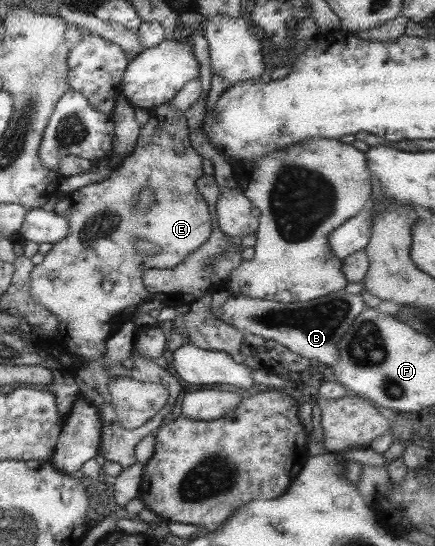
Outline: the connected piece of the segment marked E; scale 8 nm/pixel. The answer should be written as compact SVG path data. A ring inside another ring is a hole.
M169 101L149 112L146 125L140 126L135 148L121 161L117 170L111 171L105 180L85 184L68 196L60 197L53 212L67 220L69 232L65 238L53 243L42 261L31 269L29 296L32 302L57 318L56 335L61 340L63 351L86 362L100 358L108 338L124 322L133 320L136 307L148 300L148 292L141 283L143 270L173 268L209 238L215 221L196 186L197 179L203 174L202 158L189 145L185 115L172 110ZM141 188L151 188L152 206L136 212ZM137 240L153 242L157 253L150 258L139 255L135 249Z

